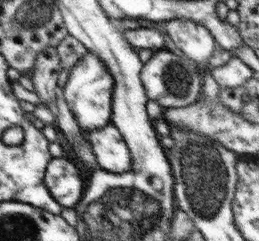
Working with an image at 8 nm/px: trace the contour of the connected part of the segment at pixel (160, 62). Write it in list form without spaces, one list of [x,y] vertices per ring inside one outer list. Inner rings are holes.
[[[167,49],[155,51],[149,61],[143,64],[140,78],[146,96],[151,101],[157,101],[160,110],[192,105],[201,97],[202,86],[205,84],[201,70],[189,64],[189,60],[183,60]]]

